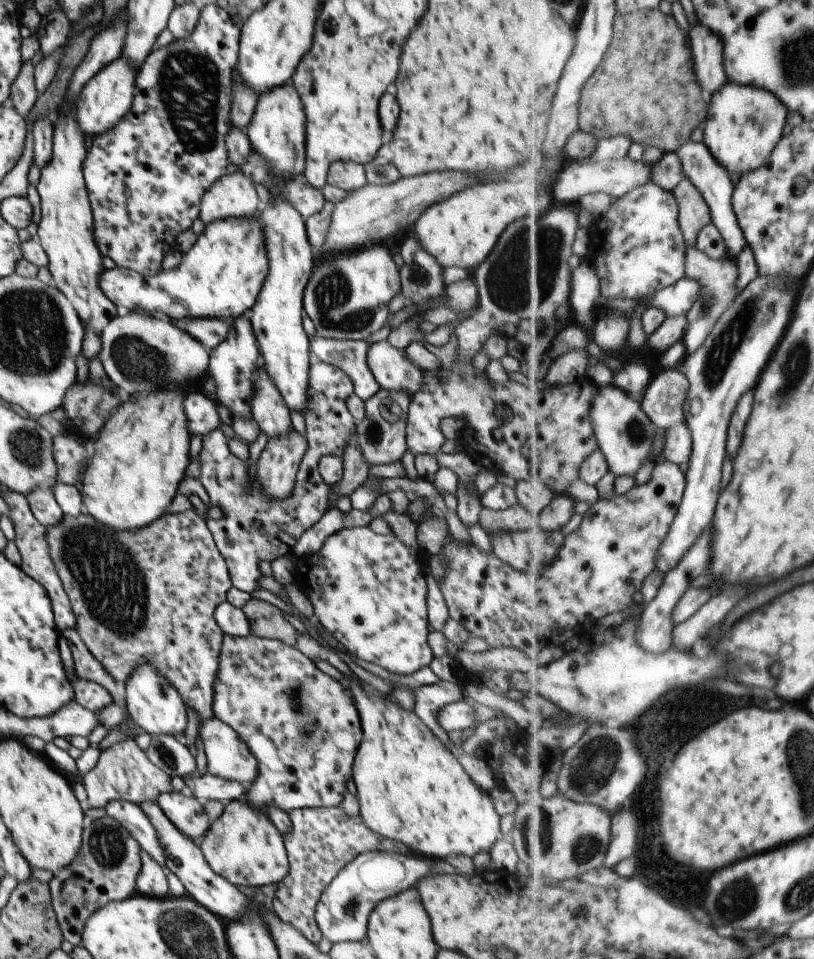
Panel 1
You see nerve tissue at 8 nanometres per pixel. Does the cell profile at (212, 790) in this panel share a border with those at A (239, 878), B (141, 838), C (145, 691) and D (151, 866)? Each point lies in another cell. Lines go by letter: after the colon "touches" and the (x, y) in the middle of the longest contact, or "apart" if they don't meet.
A: touches (234, 799)
B: apart
C: apart
D: apart

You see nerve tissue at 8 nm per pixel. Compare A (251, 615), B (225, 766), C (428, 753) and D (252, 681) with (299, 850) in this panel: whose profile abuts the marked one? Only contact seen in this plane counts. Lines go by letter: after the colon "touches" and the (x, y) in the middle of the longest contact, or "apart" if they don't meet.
A: apart
B: apart
C: touches (380, 834)
D: touches (313, 806)

